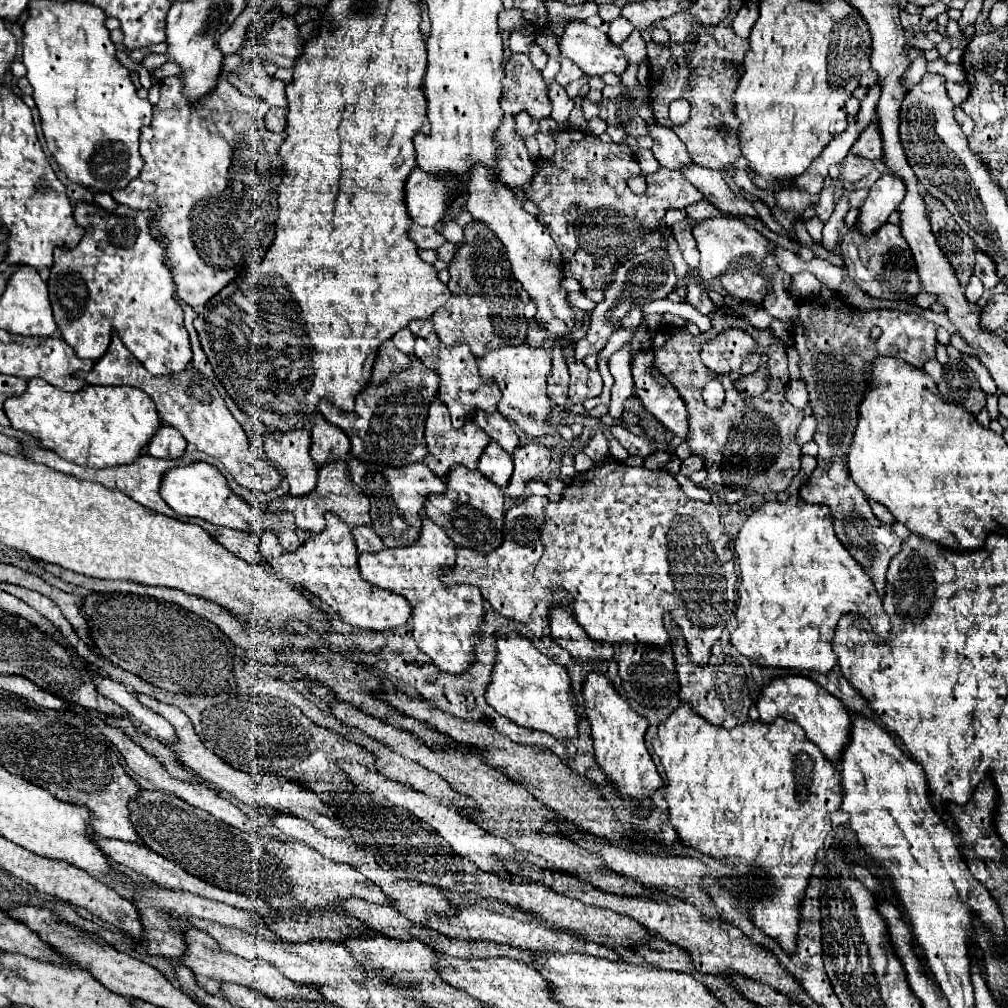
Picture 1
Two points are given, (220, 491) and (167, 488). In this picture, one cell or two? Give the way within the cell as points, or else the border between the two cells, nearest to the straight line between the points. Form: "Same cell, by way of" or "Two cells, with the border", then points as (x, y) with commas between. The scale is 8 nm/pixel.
Same cell, by way of (194, 488)

